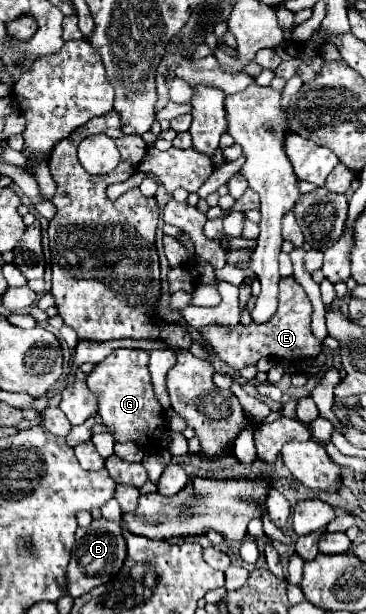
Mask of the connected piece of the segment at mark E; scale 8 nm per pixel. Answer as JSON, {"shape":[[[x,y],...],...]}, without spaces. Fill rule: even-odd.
{"shape":[[[294,276],[280,278],[280,296],[278,296],[278,308],[270,322],[256,324],[250,322],[248,326],[236,324],[236,326],[204,326],[200,330],[202,340],[208,348],[214,350],[214,354],[228,364],[232,370],[240,370],[250,364],[258,364],[260,358],[274,358],[274,360],[286,360],[288,364],[300,364],[306,358],[314,358],[322,352],[322,342],[314,338],[310,330],[312,320],[312,304],[304,292],[304,288],[294,280]]]}

